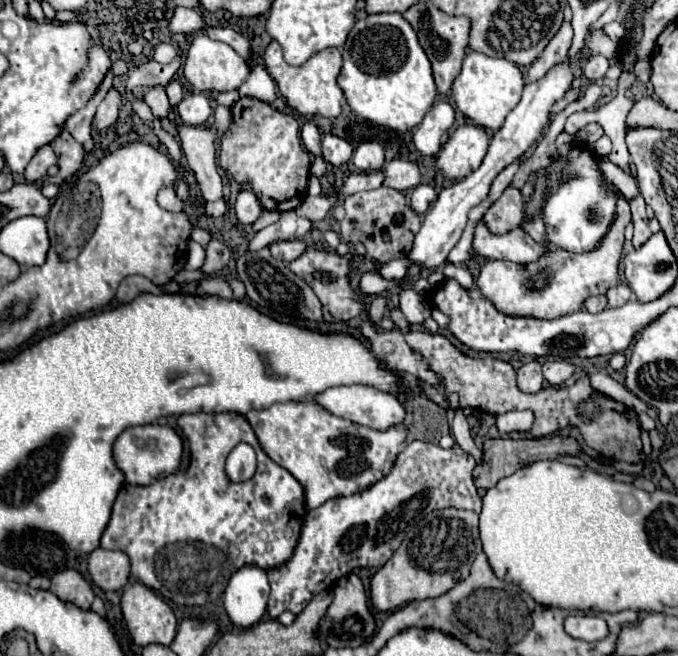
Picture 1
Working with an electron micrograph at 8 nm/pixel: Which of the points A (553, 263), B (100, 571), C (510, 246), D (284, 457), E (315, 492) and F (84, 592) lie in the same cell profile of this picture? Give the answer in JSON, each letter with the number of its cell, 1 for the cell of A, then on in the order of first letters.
{"A":1,"B":2,"C":3,"D":4,"E":4,"F":5}

